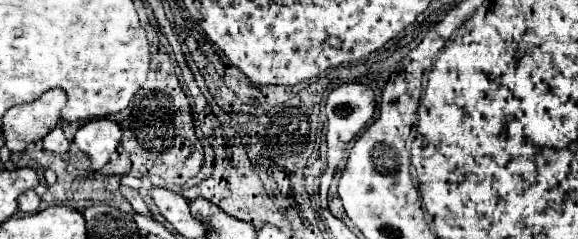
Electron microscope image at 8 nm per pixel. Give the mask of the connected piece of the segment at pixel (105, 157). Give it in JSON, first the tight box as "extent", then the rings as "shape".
{"extent":[74,118,120,170],"shape":[[[108,118],[90,120],[76,132],[74,142],[90,158],[92,168],[100,170],[116,152],[116,146],[120,142],[120,126]]]}

